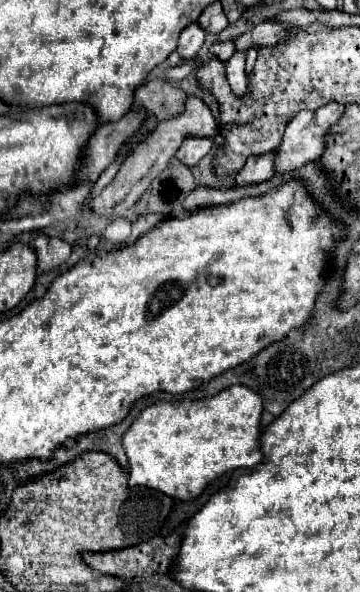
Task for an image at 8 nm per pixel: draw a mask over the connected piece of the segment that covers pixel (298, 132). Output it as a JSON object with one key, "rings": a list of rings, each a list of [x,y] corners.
{"rings":[[[329,102],[327,106],[321,106],[317,110],[301,110],[297,116],[293,116],[293,122],[289,122],[283,142],[277,150],[277,160],[275,160],[277,172],[297,170],[305,162],[317,160],[325,152],[325,134],[331,130],[333,124],[341,120],[341,114],[343,114],[343,106],[337,102]]]}

